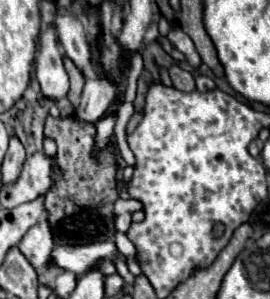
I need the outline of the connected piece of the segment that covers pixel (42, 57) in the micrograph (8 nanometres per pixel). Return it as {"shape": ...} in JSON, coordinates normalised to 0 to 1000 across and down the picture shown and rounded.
{"shape":[[[200,90],[148,117],[148,164],[133,177],[133,264],[156,291],[163,324],[200,338],[230,338],[252,324],[259,271],[207,144]]]}

